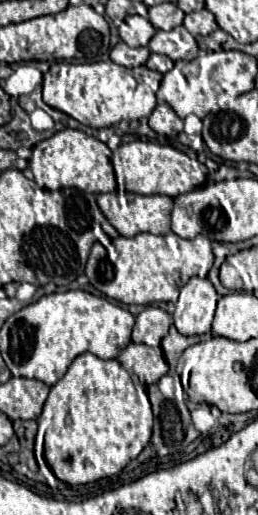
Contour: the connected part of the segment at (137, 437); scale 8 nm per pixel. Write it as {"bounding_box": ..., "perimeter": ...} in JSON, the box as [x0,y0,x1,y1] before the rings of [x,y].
{"bounding_box":[35,353,153,485],"perimeter":[[[83,353],[69,365],[63,379],[51,387],[51,393],[43,405],[43,413],[37,419],[39,431],[35,439],[41,439],[43,457],[57,479],[69,485],[85,485],[103,477],[117,475],[129,461],[133,461],[149,443],[153,421],[147,389],[135,375],[127,373],[115,359],[105,361],[93,353]]]}

